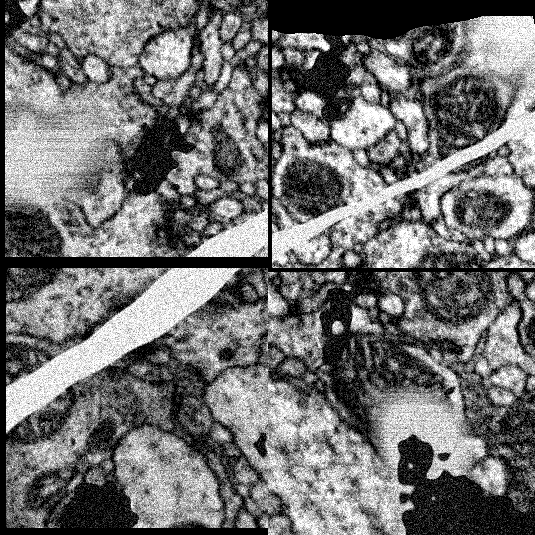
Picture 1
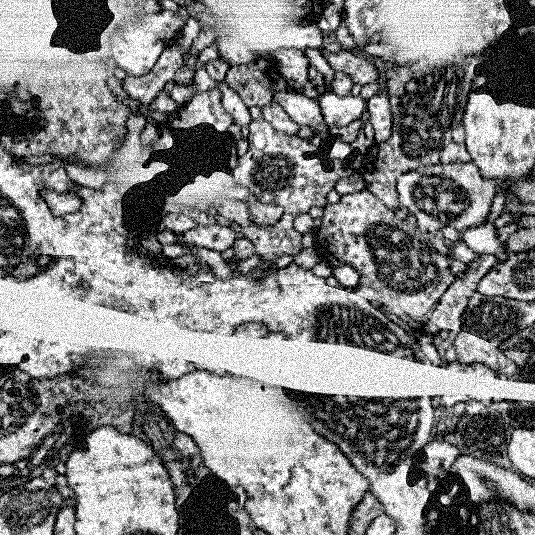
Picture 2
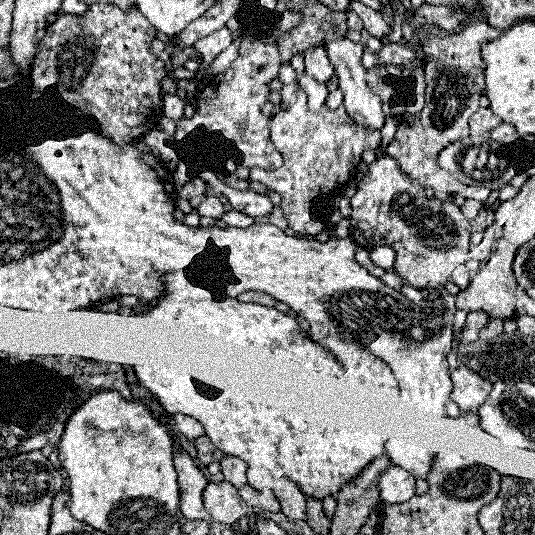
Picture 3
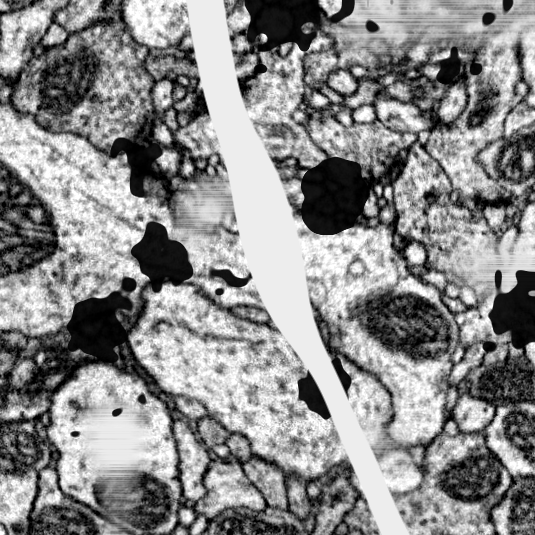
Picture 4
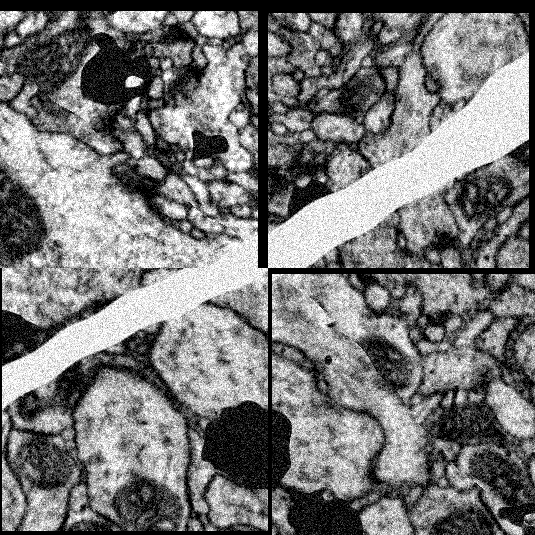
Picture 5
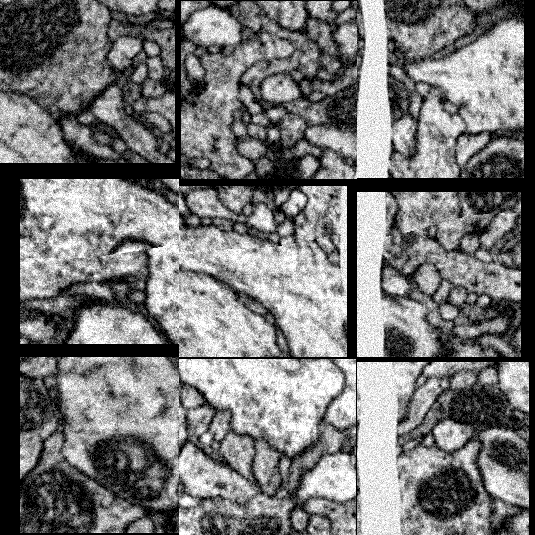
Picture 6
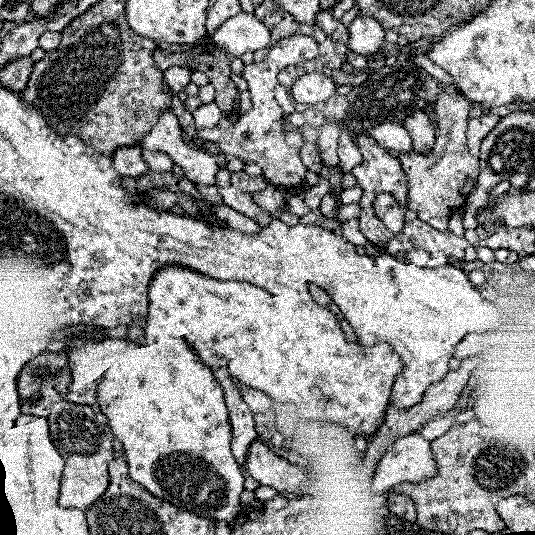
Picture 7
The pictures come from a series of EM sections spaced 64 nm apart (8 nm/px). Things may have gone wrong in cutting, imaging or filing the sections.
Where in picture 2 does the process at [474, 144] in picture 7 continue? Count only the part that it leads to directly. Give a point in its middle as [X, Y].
[454, 152]

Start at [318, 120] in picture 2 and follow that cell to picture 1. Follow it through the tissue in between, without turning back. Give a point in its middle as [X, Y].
[308, 102]

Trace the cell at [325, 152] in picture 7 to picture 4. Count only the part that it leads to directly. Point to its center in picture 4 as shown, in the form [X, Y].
[366, 114]

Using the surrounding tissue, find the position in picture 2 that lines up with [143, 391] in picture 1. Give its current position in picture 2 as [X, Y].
[106, 396]

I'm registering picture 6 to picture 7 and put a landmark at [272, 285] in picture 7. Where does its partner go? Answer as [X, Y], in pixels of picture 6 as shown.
[243, 281]

